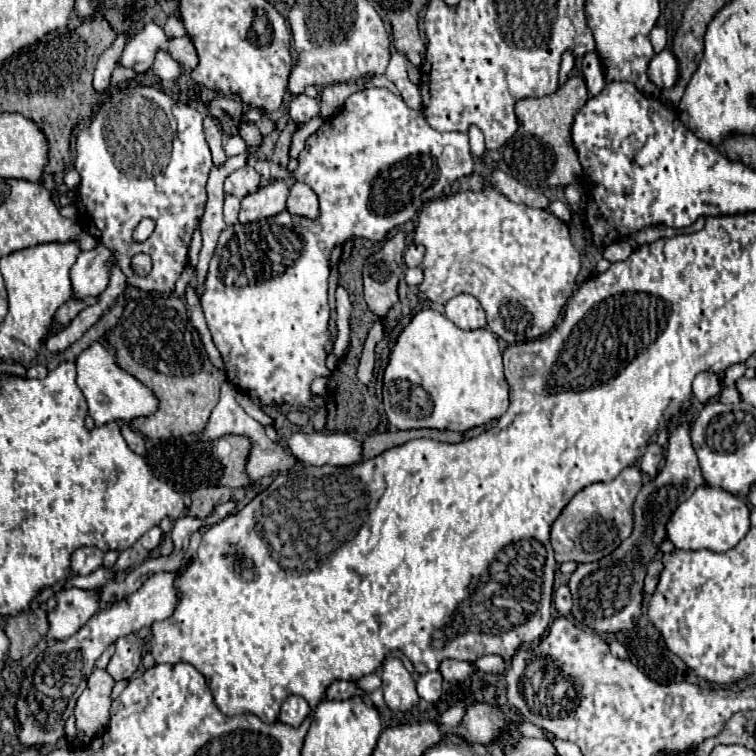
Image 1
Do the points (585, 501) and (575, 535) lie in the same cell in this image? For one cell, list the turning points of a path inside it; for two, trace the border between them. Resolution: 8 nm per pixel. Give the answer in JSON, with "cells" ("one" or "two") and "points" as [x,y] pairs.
{"cells":"one","points":[[578,518]]}

